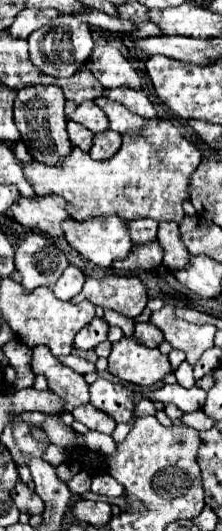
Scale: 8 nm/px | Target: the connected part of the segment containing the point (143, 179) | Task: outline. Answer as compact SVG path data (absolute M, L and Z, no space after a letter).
M149 119L141 133L123 133L121 149L115 153L113 159L95 161L81 149L73 147L69 157L61 159L57 165L45 165L39 161L21 163L25 177L33 185L37 195L61 195L71 211L71 217L77 221L85 221L87 217L101 217L101 215L117 215L125 221L151 217L155 221L181 221L185 217L183 201L189 199L187 187L193 169L201 163L201 153L179 133L179 129L169 119Z

